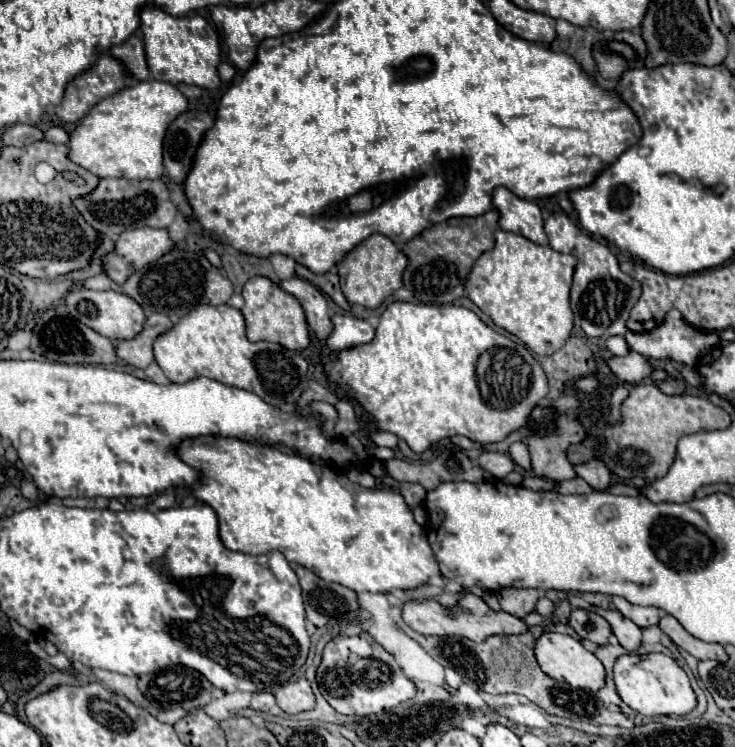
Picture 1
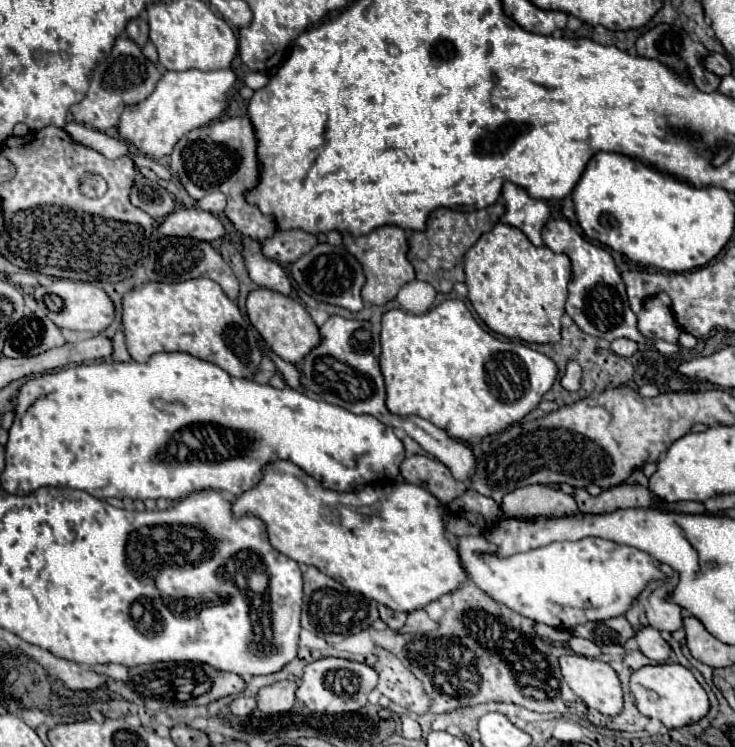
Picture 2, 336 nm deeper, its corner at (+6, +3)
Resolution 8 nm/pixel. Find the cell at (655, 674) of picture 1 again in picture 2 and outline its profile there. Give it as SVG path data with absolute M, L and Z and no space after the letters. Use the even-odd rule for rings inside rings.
M679 663L647 665L631 675L631 693L635 695L637 709L653 719L659 719L667 729L679 729L697 723L709 713L709 697L699 685L695 675Z

